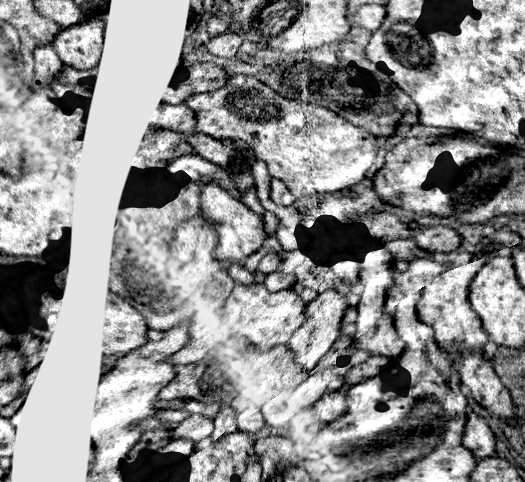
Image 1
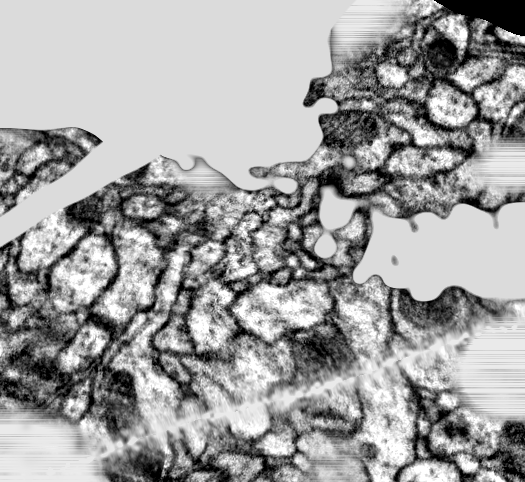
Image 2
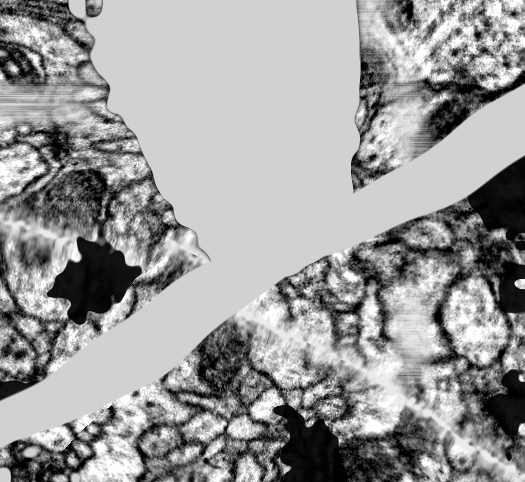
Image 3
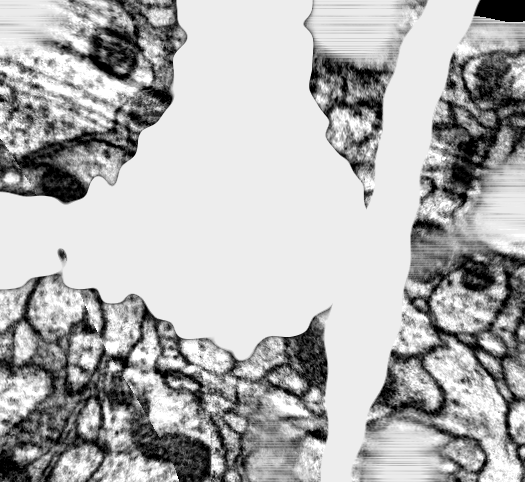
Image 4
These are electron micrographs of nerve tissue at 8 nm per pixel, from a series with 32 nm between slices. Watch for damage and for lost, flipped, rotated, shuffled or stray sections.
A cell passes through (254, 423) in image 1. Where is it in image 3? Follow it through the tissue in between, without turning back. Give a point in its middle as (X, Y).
(240, 427)

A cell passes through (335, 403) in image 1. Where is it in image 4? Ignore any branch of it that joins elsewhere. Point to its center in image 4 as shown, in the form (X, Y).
(216, 405)

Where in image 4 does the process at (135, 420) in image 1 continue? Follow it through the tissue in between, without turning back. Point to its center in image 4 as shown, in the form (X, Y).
(475, 402)

